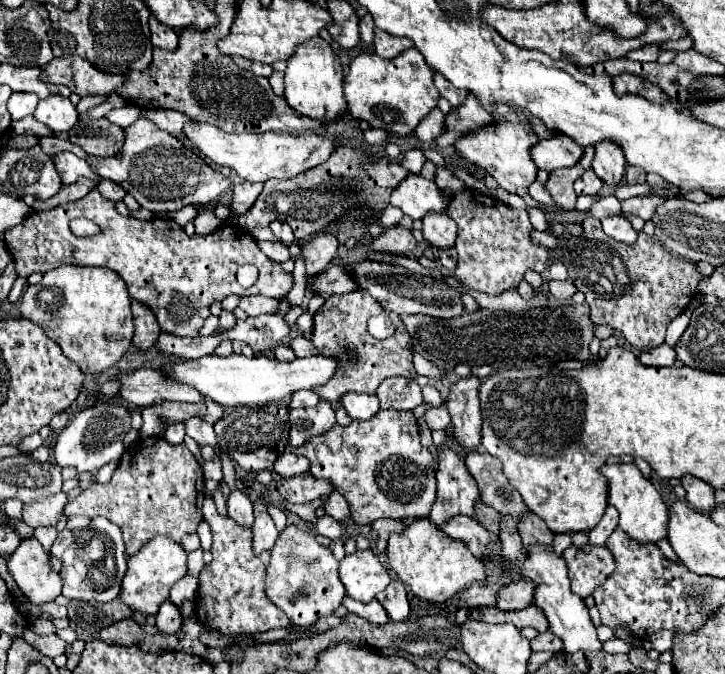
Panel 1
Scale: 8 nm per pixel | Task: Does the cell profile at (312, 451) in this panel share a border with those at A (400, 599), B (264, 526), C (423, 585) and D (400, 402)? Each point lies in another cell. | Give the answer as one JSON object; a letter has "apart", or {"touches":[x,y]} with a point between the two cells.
{"A":"apart","B":"apart","C":{"touches":[417,517]},"D":{"touches":[396,409]}}

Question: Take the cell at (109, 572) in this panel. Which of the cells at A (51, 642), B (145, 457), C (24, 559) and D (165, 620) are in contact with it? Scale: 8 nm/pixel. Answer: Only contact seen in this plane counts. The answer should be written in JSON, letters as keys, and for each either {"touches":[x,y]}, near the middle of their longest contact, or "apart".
{"A":"apart","B":{"touches":[110,521]},"C":{"touches":[61,582]},"D":"apart"}

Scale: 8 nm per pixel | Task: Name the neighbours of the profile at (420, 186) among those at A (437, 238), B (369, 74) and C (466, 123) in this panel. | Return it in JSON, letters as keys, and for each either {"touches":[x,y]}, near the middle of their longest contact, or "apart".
{"A":{"touches":[433,212]},"B":"apart","C":"apart"}

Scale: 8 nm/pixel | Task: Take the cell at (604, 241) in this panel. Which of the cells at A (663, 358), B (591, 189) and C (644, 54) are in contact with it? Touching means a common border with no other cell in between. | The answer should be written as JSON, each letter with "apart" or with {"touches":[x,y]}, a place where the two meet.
{"A":{"touches":[652,347]},"B":"apart","C":"apart"}

